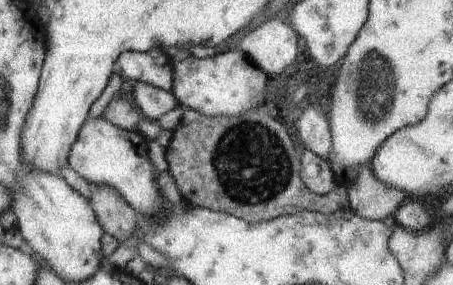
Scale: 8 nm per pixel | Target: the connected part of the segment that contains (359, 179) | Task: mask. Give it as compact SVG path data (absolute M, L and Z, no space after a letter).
M366 165L359 166L351 176L355 178L346 190L349 209L355 215L371 221L383 221L388 216L394 216L405 193L374 178Z

